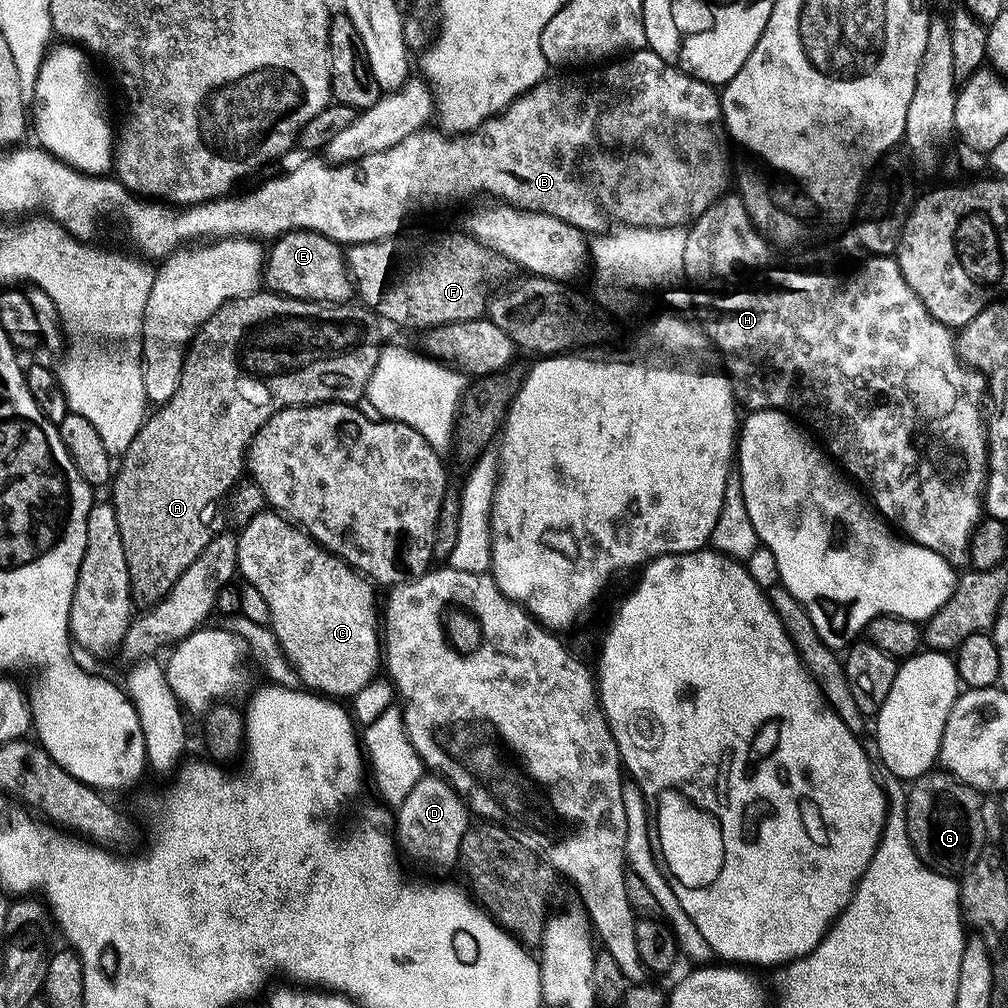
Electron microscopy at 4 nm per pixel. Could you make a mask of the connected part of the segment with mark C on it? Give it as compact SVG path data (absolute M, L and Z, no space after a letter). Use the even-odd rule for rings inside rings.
M264 510L259 516L253 518L252 521L242 528L238 539L238 569L241 577L245 576L247 583L258 590L258 594L262 594L269 606L270 631L274 637L275 643L280 643L280 648L284 651L286 659L292 663L294 671L300 675L300 680L305 689L311 690L313 693L319 694L325 698L344 698L340 696L356 696L363 688L368 688L372 684L372 679L376 676L376 671L382 668L382 630L380 634L380 600L376 597L378 591L377 585L369 580L367 576L351 568L348 563L341 560L338 556L333 556L331 552L327 552L325 548L320 547L303 528L292 523L291 520L280 515L275 510Z

